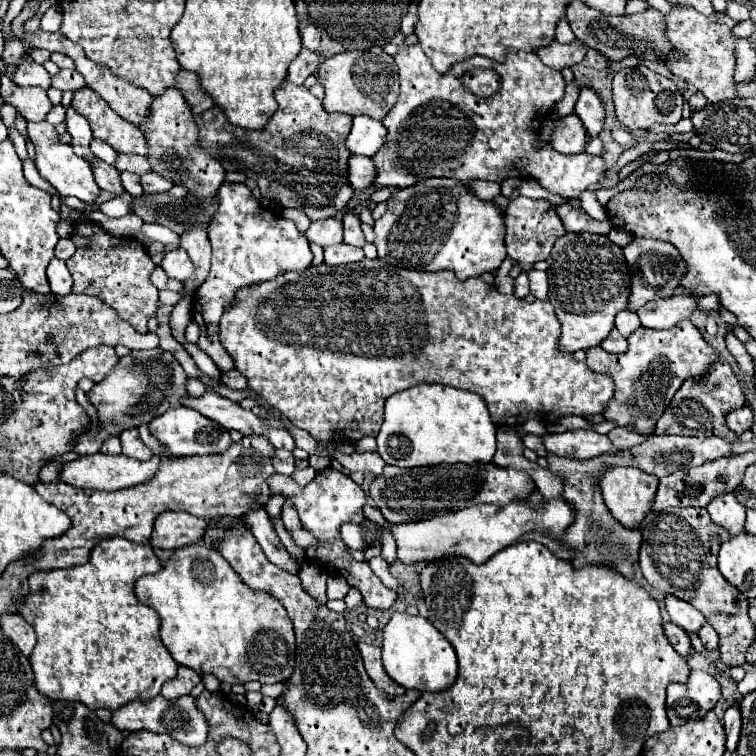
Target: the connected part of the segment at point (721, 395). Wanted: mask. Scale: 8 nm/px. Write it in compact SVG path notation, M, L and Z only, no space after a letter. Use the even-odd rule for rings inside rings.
M717 361L717 371L709 371L699 383L697 381L685 381L681 389L675 393L673 401L669 403L669 409L659 417L655 435L697 435L697 437L723 437L727 441L737 441L737 435L725 425L725 415L737 407L745 405L745 395L739 387L737 375L731 369L727 361Z

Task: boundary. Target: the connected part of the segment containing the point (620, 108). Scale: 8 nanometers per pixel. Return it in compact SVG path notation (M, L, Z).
M637 65L633 69L621 69L613 77L613 103L615 103L615 115L617 119L631 131L635 129L647 129L653 123L667 123L673 125L681 119L681 107L683 97L677 89L677 85L651 71L645 65Z

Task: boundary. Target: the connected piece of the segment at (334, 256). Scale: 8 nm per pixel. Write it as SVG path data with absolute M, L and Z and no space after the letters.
M345 243L325 249L325 263L327 263L327 265L357 263L357 261L361 261L363 257L365 257L365 255L363 255L363 249L351 247L351 245L345 245Z

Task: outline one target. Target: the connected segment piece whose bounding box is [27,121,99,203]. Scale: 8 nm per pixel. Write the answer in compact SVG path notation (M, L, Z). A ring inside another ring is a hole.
M41 121L41 123L27 123L27 131L29 131L29 139L33 141L35 145L35 165L37 165L37 171L39 175L49 181L57 193L61 197L67 197L67 195L75 195L77 199L81 201L89 201L93 203L99 195L99 187L93 179L93 171L89 167L89 163L81 157L77 157L73 153L73 147L69 143L61 143L59 139L59 133L55 131L55 127L47 121Z

